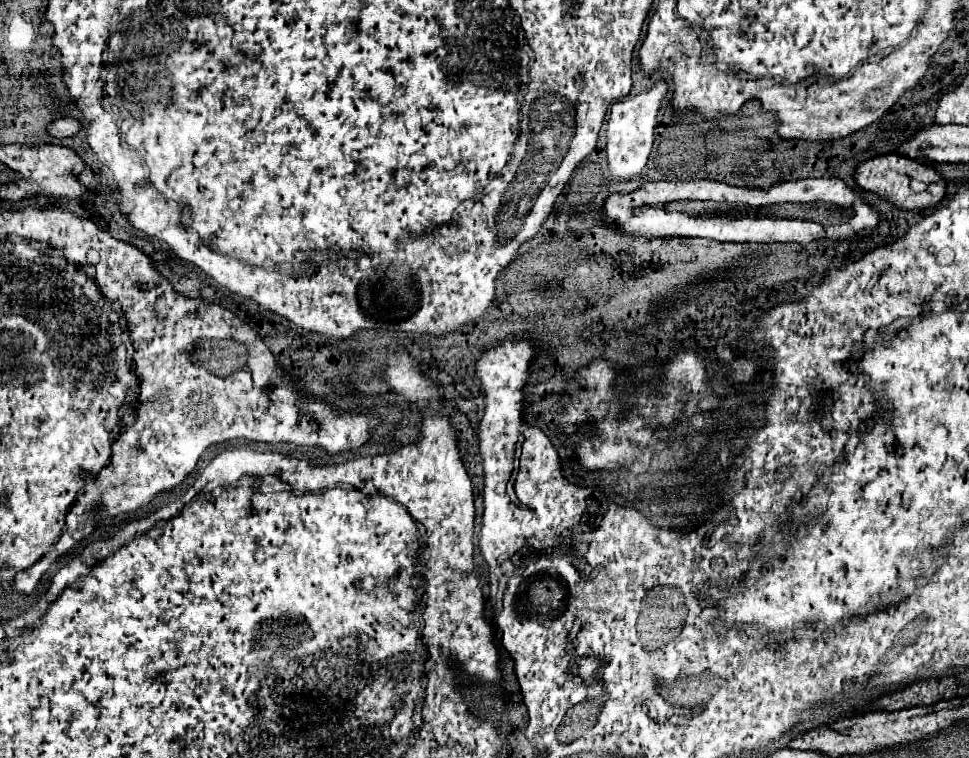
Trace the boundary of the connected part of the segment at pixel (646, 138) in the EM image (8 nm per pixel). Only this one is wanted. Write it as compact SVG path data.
M659 80L647 92L641 92L637 96L625 96L611 106L611 118L607 126L607 160L609 160L609 170L615 178L631 180L647 164L653 146L657 112L665 94L667 94L667 82Z

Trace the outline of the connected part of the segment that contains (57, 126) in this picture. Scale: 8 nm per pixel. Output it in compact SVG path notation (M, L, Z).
M61 118L47 126L47 132L53 138L69 138L69 136L75 136L79 130L81 130L81 122L75 118Z

